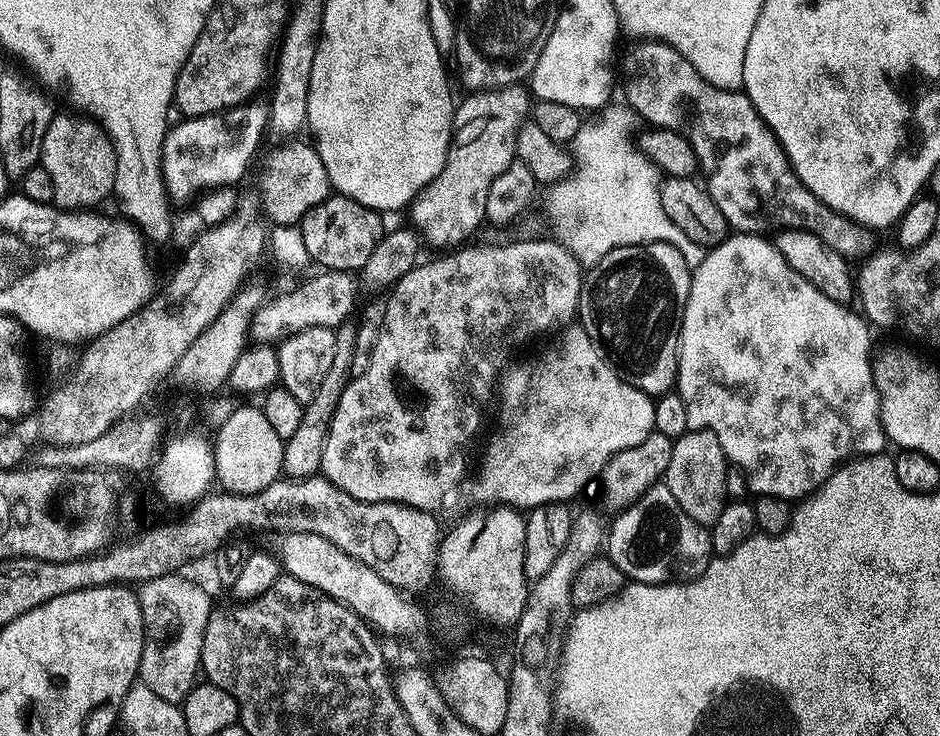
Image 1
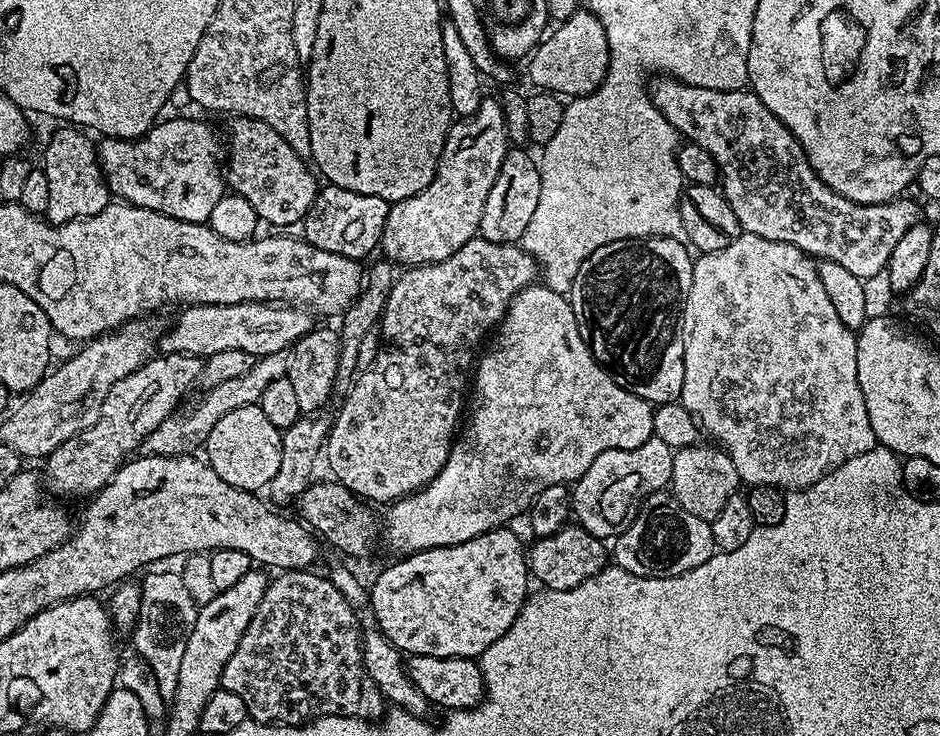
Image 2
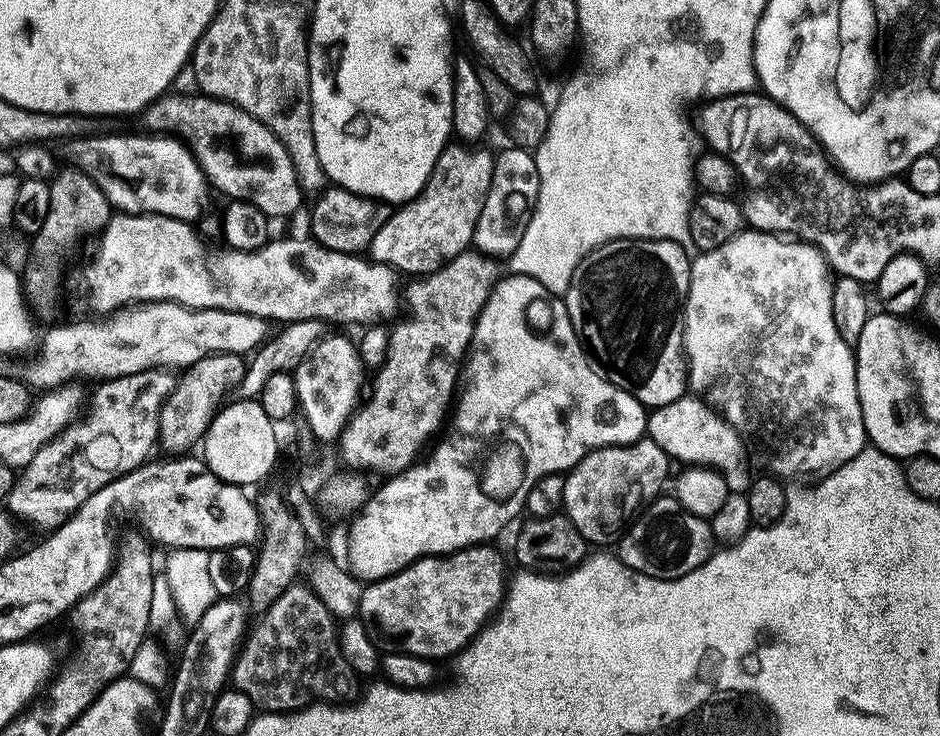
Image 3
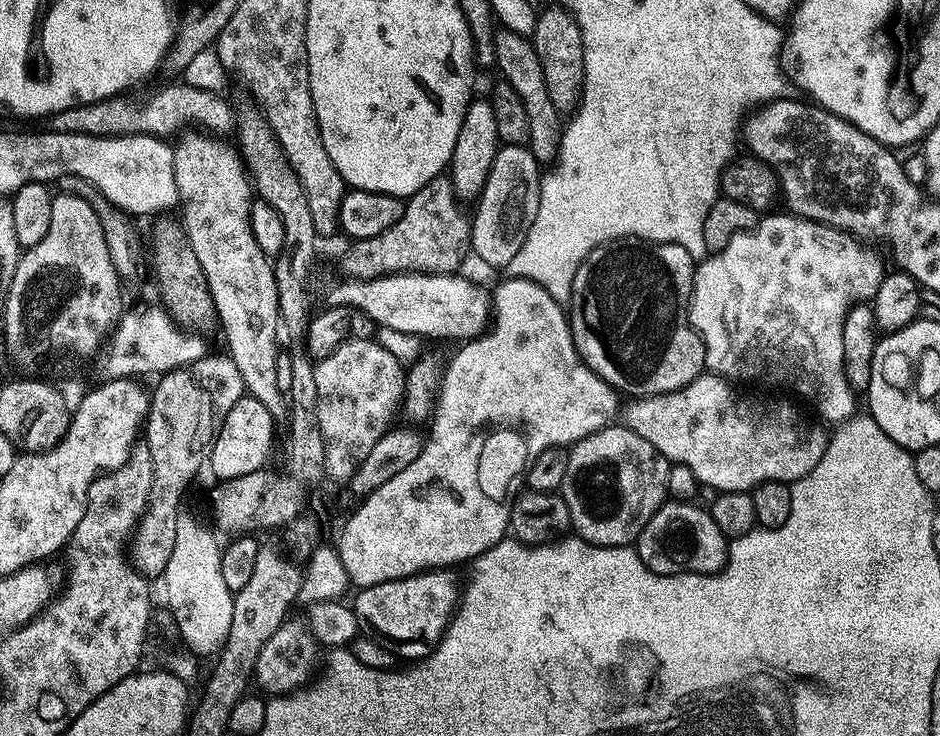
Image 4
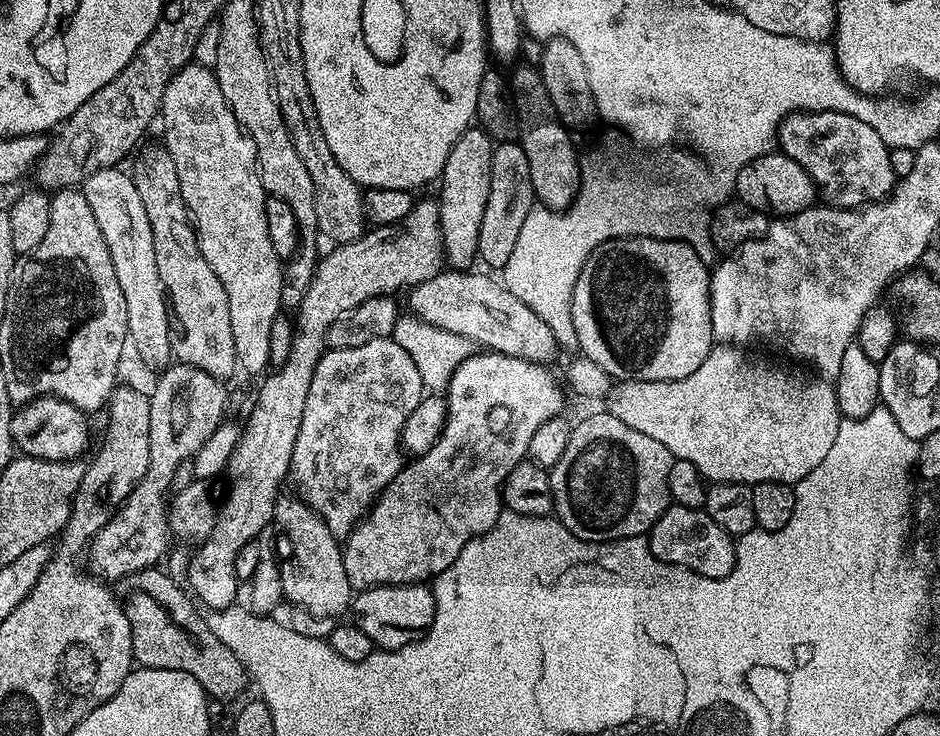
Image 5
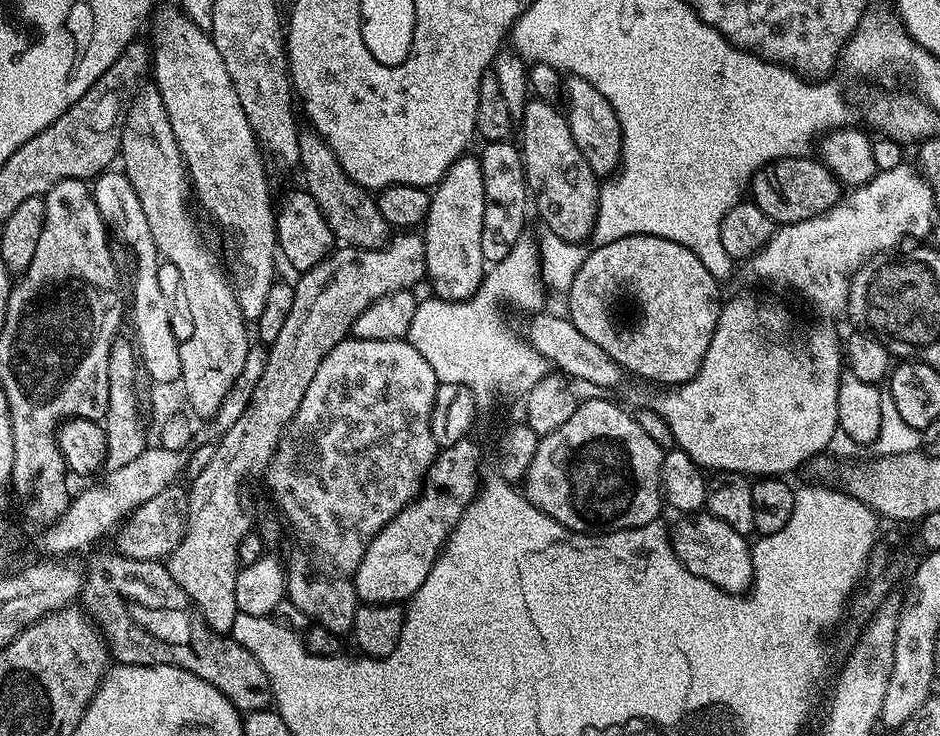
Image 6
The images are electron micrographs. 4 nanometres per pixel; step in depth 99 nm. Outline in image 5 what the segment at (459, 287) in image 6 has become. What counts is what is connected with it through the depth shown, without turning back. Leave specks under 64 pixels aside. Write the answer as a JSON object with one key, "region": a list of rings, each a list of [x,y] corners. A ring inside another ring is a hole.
{"region":[[[467,128],[454,142],[450,158],[446,158],[444,173],[440,175],[440,225],[444,239],[444,258],[453,269],[468,270],[473,267],[472,259],[478,256],[478,230],[482,226],[482,214],[490,194],[490,166],[494,141],[483,128]]]}

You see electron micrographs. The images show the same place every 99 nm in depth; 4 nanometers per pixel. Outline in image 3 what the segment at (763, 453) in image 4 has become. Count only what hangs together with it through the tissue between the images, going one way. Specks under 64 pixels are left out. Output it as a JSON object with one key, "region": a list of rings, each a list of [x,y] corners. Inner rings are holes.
{"region":[[[685,394],[679,400],[670,402],[661,408],[648,412],[647,439],[656,443],[673,460],[680,460],[685,466],[699,466],[719,472],[736,494],[747,493],[754,479],[754,472],[748,469],[748,456],[744,453],[744,444],[740,441],[741,433],[733,428],[707,400],[696,394]]]}

